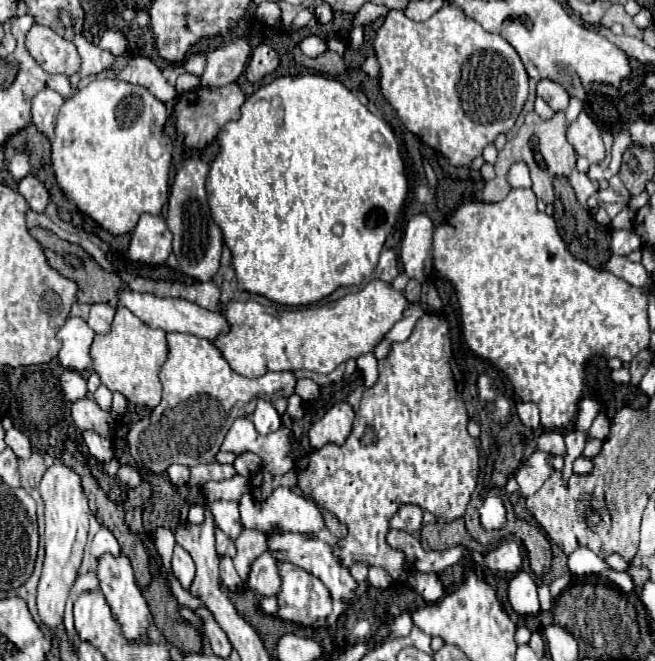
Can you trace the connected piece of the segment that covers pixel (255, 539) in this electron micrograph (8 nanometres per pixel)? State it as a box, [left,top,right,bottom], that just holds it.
[235,529,267,587]

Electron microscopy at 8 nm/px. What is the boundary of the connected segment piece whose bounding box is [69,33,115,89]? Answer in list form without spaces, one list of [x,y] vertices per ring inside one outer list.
[[[79,33],[75,39],[73,39],[79,55],[81,55],[81,69],[77,73],[73,73],[69,77],[71,81],[71,87],[77,89],[77,83],[81,77],[87,77],[87,75],[95,75],[95,73],[101,73],[105,69],[111,69],[113,65],[113,55],[109,51],[103,51],[99,49],[95,43],[91,43],[83,33]]]

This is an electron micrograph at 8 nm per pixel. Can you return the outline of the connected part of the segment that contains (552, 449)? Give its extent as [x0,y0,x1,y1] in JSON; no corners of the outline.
[537,431,567,457]

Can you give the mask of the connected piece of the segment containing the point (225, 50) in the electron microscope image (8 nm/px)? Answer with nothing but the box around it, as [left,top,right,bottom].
[201,37,251,87]

